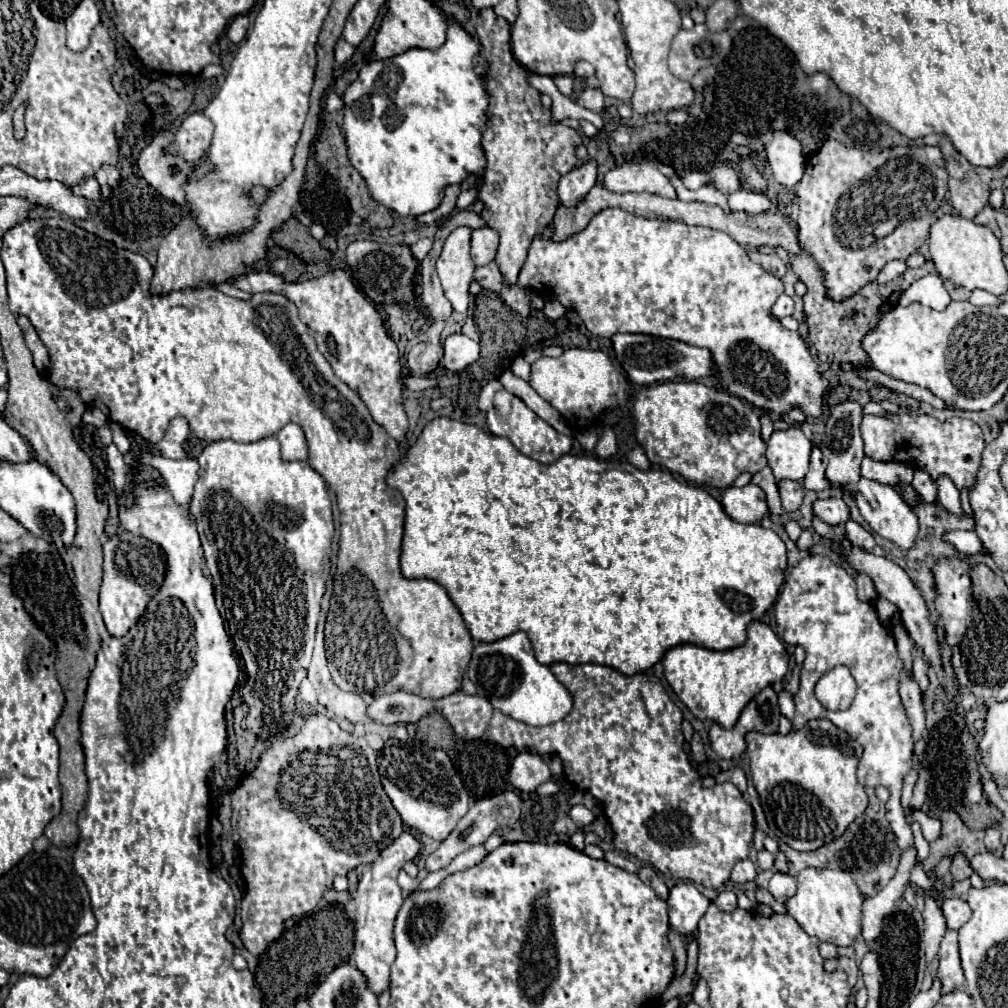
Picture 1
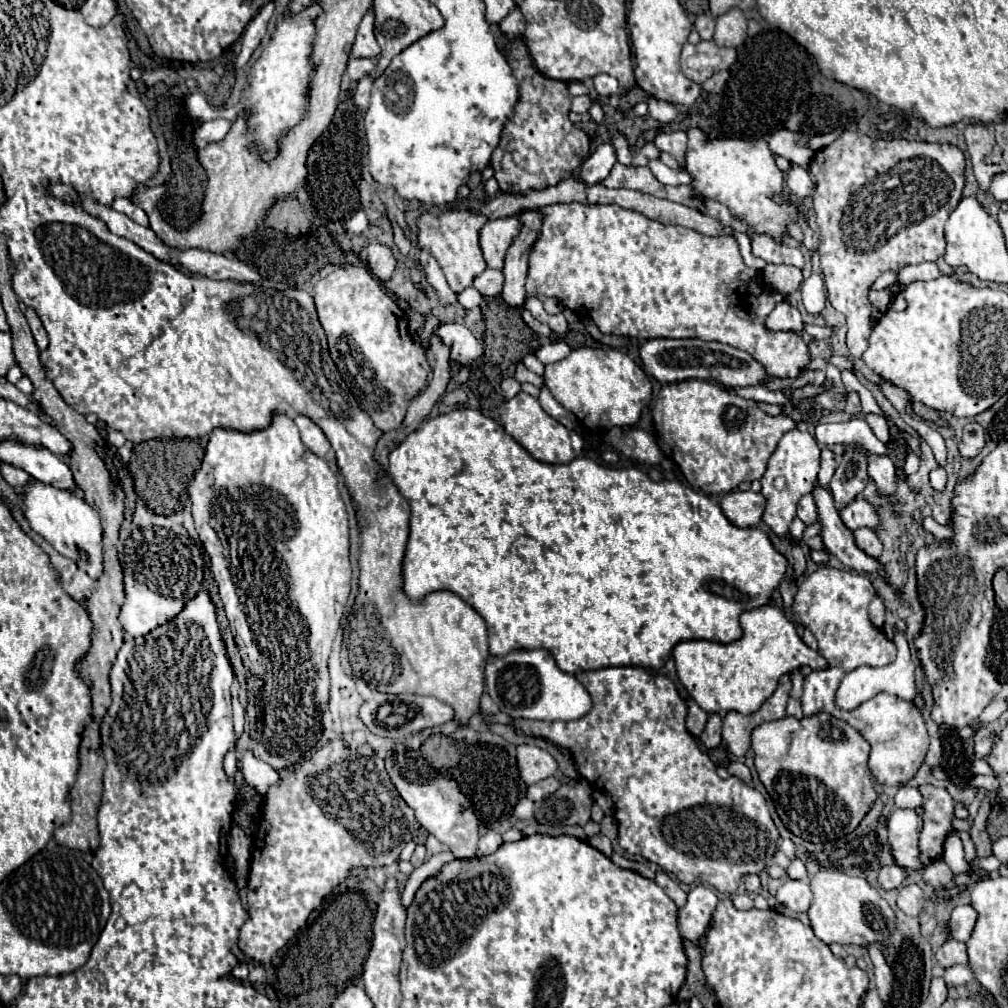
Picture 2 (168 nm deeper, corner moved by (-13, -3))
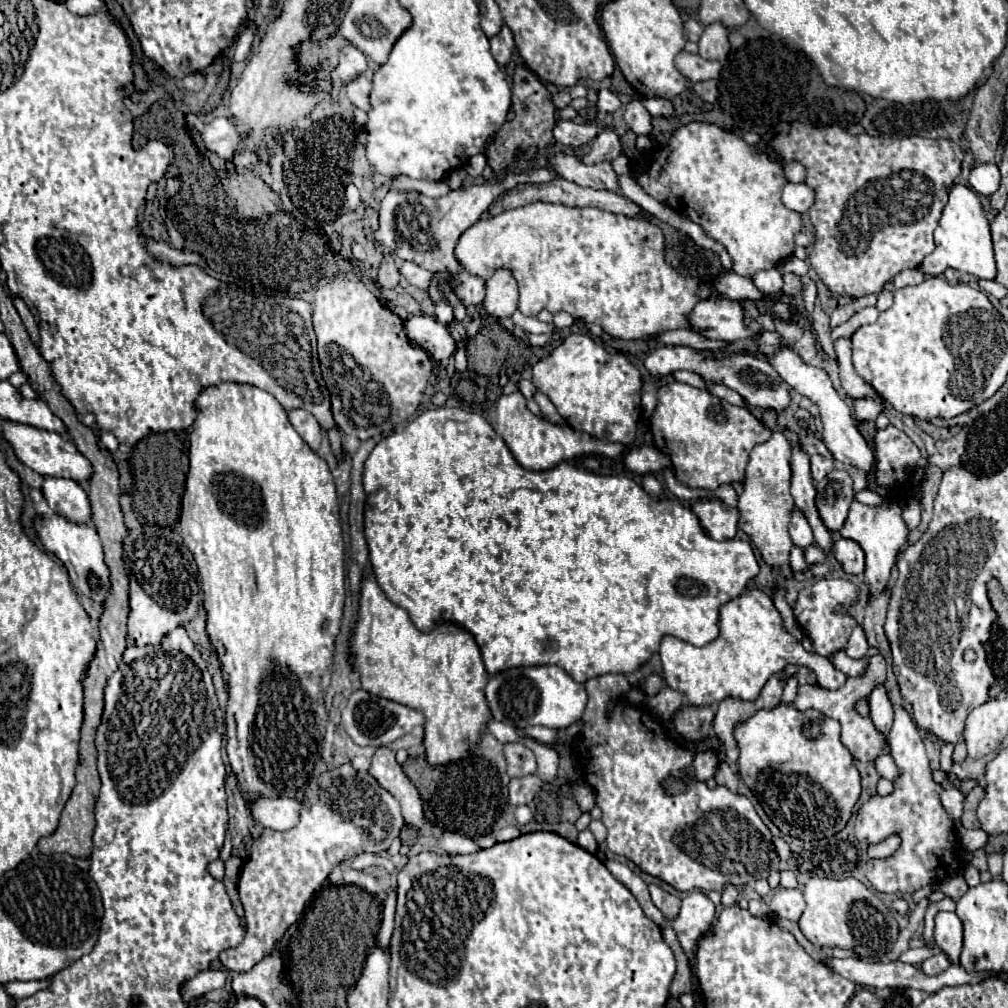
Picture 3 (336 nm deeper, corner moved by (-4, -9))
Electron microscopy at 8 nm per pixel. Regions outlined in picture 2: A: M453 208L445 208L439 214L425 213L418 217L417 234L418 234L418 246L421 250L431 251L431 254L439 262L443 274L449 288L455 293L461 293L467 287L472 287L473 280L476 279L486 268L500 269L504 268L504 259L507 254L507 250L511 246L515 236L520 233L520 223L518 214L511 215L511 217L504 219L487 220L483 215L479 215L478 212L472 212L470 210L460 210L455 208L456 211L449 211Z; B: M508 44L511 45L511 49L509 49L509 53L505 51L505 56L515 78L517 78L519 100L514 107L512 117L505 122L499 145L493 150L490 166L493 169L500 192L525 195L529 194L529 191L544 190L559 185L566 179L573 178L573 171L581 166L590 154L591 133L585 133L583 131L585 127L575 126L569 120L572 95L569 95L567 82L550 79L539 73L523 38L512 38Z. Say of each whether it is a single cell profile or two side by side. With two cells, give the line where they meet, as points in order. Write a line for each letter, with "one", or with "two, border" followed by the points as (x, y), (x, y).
A: two, border (488, 220), (480, 229), (478, 236), (478, 245), (487, 267)
B: one

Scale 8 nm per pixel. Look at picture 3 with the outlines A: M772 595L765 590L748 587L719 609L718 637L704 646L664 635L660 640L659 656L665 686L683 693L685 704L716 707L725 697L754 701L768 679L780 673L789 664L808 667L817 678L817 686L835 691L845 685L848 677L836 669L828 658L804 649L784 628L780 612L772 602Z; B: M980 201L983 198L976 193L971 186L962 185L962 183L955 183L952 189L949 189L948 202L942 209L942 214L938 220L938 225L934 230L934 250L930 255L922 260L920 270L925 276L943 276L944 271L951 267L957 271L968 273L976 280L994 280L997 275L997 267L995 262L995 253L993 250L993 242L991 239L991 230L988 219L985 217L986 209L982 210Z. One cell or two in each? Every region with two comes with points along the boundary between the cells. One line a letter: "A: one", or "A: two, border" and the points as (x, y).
A: one
B: one

